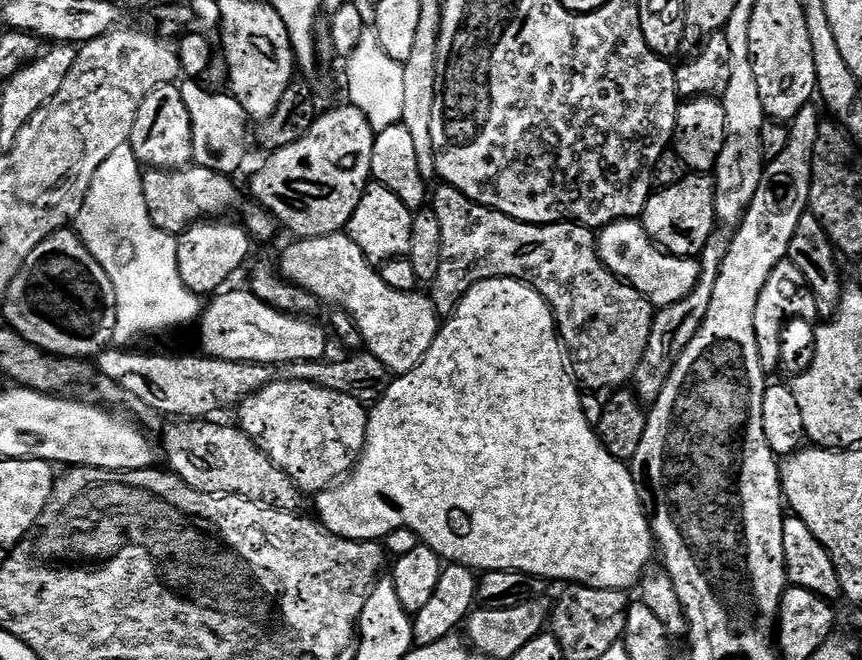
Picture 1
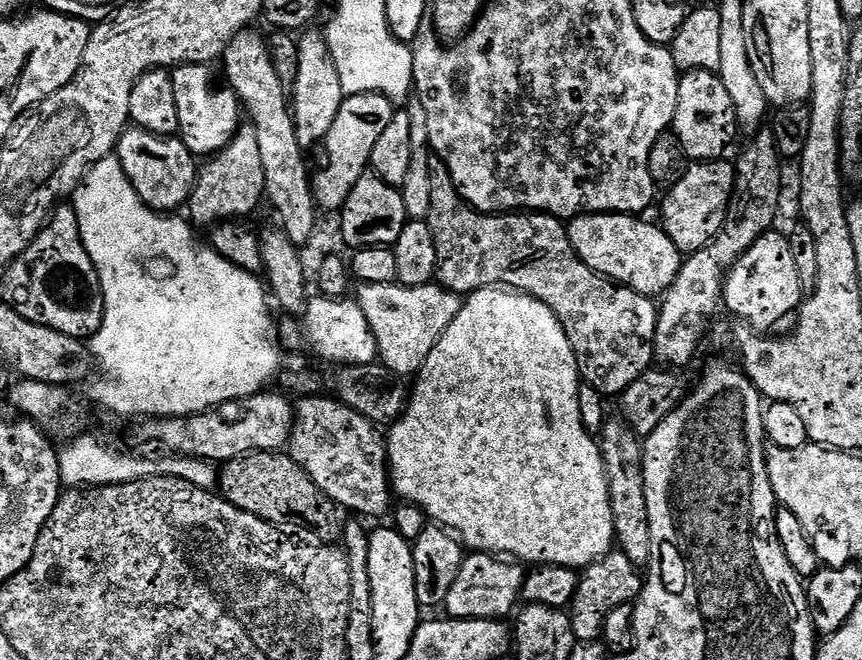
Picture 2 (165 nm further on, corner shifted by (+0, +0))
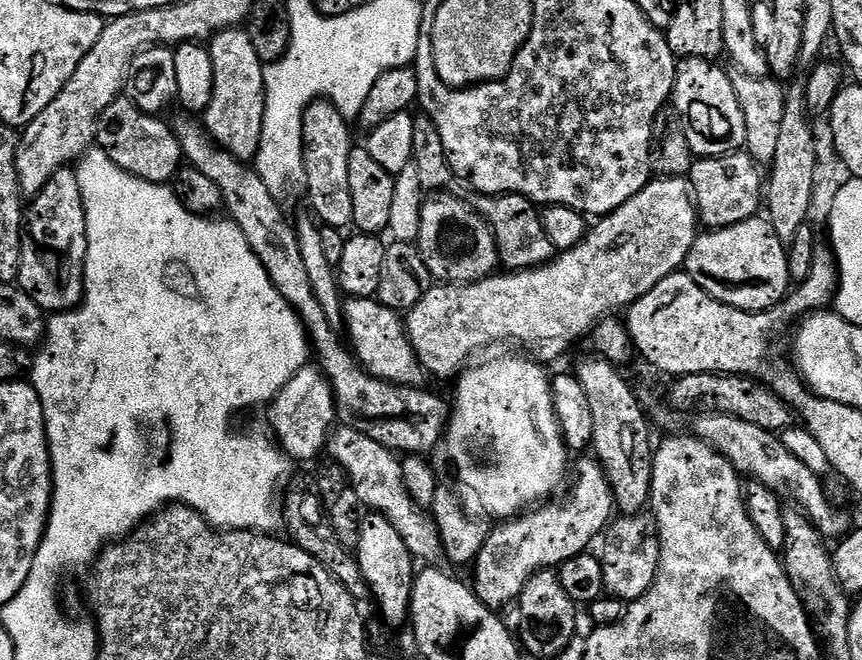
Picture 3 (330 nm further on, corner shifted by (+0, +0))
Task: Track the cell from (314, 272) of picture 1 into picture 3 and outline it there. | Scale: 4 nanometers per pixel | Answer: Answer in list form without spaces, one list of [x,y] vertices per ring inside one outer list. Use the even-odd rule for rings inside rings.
[[[652,178],[649,179],[641,192],[634,194],[634,198],[630,198],[630,202],[626,202],[618,210],[609,212],[606,216],[601,216],[595,221],[596,224],[587,229],[586,235],[578,246],[574,246],[568,252],[559,253],[551,262],[542,264],[538,268],[526,268],[523,270],[513,271],[508,276],[500,276],[501,274],[493,274],[487,276],[478,284],[446,284],[437,283],[428,289],[428,293],[422,298],[422,302],[418,302],[418,306],[414,306],[411,312],[406,316],[406,327],[408,337],[414,346],[414,354],[418,358],[418,362],[423,366],[425,373],[437,376],[440,380],[455,381],[460,373],[469,367],[471,358],[475,352],[480,352],[483,348],[488,348],[491,344],[500,344],[503,340],[513,340],[516,344],[521,344],[523,351],[529,357],[535,358],[541,362],[549,362],[548,360],[556,360],[571,344],[576,344],[580,339],[587,337],[589,333],[595,329],[601,320],[609,319],[610,314],[616,314],[621,310],[631,308],[632,303],[638,298],[642,298],[642,294],[650,294],[650,290],[654,290],[654,286],[658,286],[658,282],[662,282],[662,278],[666,278],[672,272],[679,272],[683,269],[684,260],[690,254],[690,246],[694,246],[698,235],[698,213],[696,210],[696,201],[692,194],[692,185],[684,178]]]

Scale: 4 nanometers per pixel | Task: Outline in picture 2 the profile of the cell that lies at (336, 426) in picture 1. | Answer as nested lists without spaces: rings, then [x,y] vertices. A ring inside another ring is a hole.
[[[321,394],[318,396],[310,396],[301,399],[299,403],[295,405],[294,415],[292,417],[292,437],[288,439],[286,445],[287,455],[291,456],[294,462],[298,462],[298,466],[302,466],[306,470],[306,474],[310,474],[310,478],[314,478],[314,482],[318,486],[318,490],[322,494],[326,494],[334,503],[339,504],[341,509],[347,510],[348,508],[352,511],[352,514],[359,514],[361,517],[364,516],[384,516],[387,517],[394,508],[394,489],[389,475],[388,468],[388,445],[382,439],[378,433],[377,425],[373,424],[372,421],[368,420],[362,414],[358,414],[354,410],[350,410],[350,406],[346,406],[341,400],[335,398],[329,398],[327,395]]]

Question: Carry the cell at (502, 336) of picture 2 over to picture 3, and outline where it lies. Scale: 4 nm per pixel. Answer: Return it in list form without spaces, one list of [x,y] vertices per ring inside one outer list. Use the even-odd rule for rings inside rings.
[[[519,355],[504,356],[481,368],[472,366],[460,373],[454,384],[456,397],[450,400],[446,432],[450,442],[448,456],[456,463],[461,482],[500,522],[507,522],[529,506],[555,497],[552,495],[570,476],[570,449],[554,408],[550,372],[541,361]],[[476,439],[492,447],[493,464],[476,464],[472,453]]]

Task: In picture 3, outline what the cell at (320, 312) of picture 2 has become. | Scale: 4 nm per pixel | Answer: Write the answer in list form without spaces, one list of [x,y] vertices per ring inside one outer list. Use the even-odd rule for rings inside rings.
[[[354,296],[344,305],[344,318],[350,347],[361,366],[374,378],[391,384],[420,386],[425,383],[426,373],[414,354],[414,346],[401,313],[382,306],[375,298],[367,300]]]

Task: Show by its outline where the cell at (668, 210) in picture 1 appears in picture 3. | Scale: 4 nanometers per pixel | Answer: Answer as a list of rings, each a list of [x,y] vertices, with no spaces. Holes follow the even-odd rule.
[[[747,151],[731,152],[729,156],[700,158],[692,165],[690,183],[696,201],[698,220],[705,229],[715,230],[753,219],[762,208],[762,172]]]

